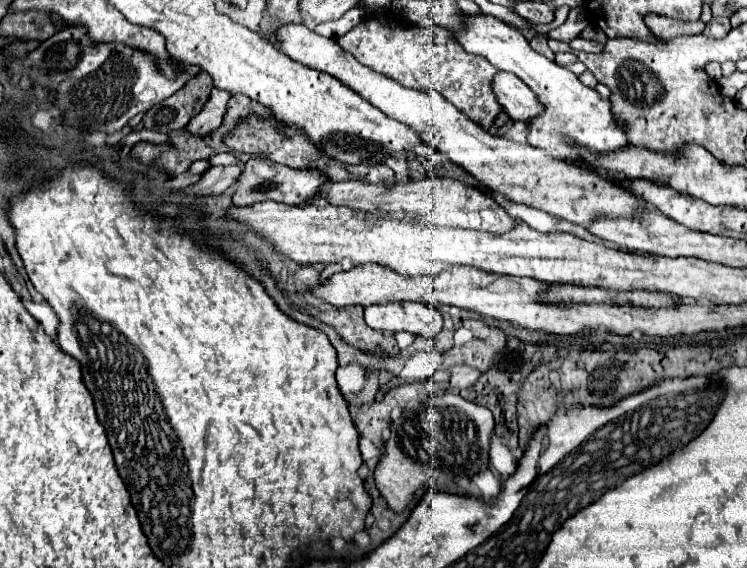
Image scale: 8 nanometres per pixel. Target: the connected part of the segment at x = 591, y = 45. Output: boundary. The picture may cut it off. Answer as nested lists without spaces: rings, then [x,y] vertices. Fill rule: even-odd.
[[[574,38],[570,46],[572,50],[582,50],[582,52],[602,52],[604,50],[604,44],[594,42],[594,40],[584,40],[584,38]]]

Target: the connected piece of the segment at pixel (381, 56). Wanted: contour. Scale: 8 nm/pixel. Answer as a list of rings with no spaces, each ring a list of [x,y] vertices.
[[[374,14],[366,16],[356,28],[346,32],[346,36],[340,36],[338,44],[352,56],[356,56],[360,64],[388,78],[394,78],[406,88],[440,92],[470,120],[490,130],[494,118],[502,112],[502,106],[496,102],[490,86],[498,70],[482,56],[464,52],[448,34],[450,32],[440,26],[422,28],[414,24],[404,24],[398,28],[386,28]]]

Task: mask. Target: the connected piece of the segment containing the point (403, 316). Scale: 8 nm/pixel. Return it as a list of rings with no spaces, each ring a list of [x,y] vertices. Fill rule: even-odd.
[[[390,302],[364,308],[364,320],[374,330],[410,332],[432,340],[442,330],[442,316],[424,302]]]

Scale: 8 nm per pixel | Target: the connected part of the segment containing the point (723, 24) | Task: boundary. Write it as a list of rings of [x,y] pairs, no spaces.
[[[712,18],[710,24],[706,24],[704,28],[704,36],[714,36],[714,38],[720,38],[720,36],[726,36],[730,30],[730,22],[728,18]]]

